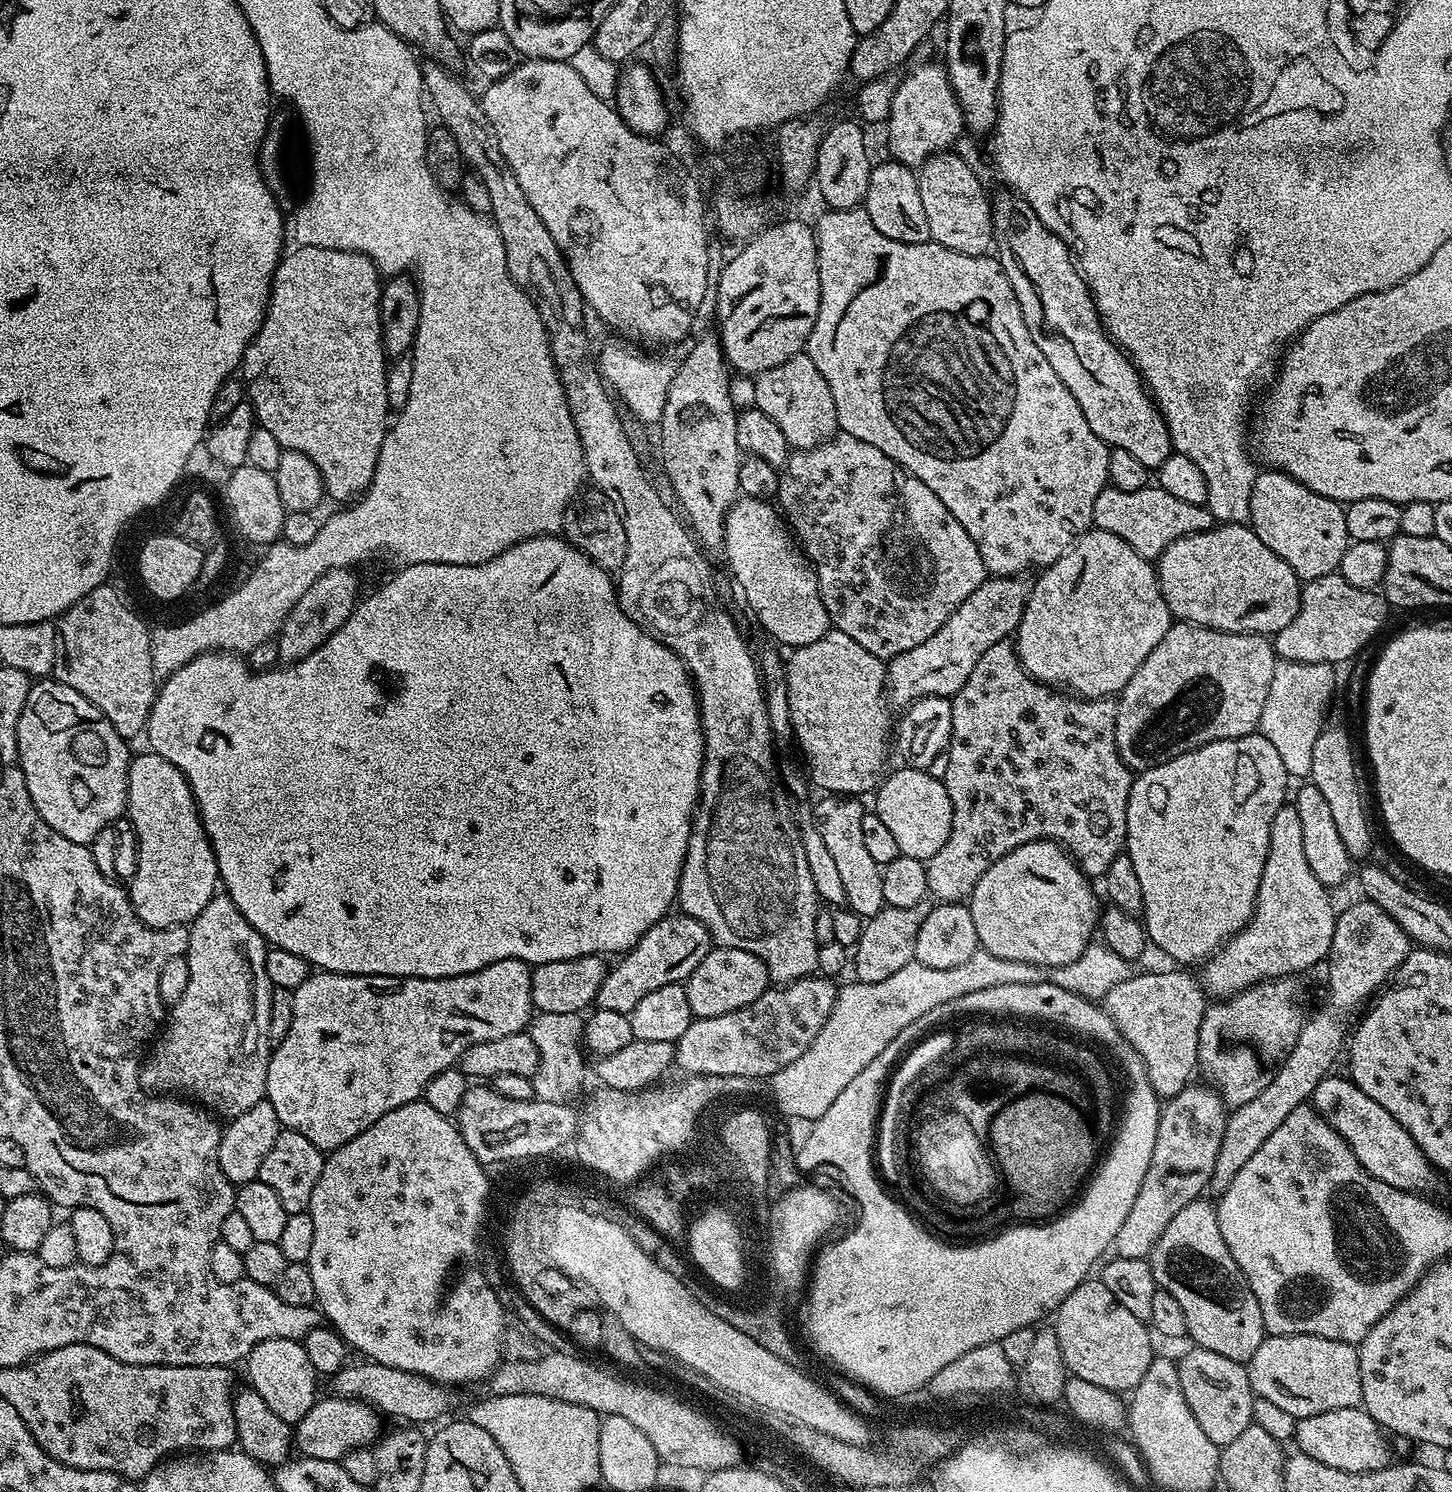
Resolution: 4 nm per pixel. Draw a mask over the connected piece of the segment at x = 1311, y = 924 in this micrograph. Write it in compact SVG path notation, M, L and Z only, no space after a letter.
M1285 802L1278 814L1274 814L1274 822L1270 822L1270 846L1266 854L1266 866L1262 870L1262 878L1258 882L1256 910L1251 920L1236 936L1228 939L1220 951L1203 961L1204 976L1202 987L1209 997L1229 998L1237 996L1255 984L1265 980L1278 980L1281 976L1296 976L1316 963L1327 961L1328 951L1332 949L1334 926L1338 915L1332 909L1332 900L1328 897L1329 889L1318 878L1314 878L1314 870L1310 870L1302 839L1302 821L1295 803Z

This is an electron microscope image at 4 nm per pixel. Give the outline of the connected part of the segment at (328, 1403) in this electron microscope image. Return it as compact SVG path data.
M328 1394L328 1397L317 1399L314 1407L306 1414L306 1418L302 1418L294 1426L294 1444L300 1447L298 1450L300 1456L309 1456L310 1458L318 1458L319 1460L335 1460L343 1461L344 1455L354 1451L355 1448L366 1448L375 1445L376 1441L382 1435L382 1427L380 1428L381 1413L375 1408L364 1403L363 1400L348 1400L344 1396Z

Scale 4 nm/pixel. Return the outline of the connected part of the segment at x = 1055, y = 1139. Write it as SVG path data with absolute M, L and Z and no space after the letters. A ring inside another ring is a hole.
M1027 1096L1027 1100L1012 1105L996 1121L993 1136L1001 1163L1004 1164L1005 1172L1008 1172L1008 1179L1012 1181L1013 1188L1016 1188L1018 1197L1016 1203L1007 1201L1006 1208L1020 1215L1040 1216L1040 1212L1071 1205L1098 1163L1092 1157L1092 1136L1088 1136L1083 1121L1066 1104L1060 1100L1048 1099L1048 1096Z

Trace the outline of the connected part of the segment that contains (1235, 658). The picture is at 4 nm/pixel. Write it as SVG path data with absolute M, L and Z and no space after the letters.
M1173 623L1166 638L1150 650L1146 662L1134 670L1134 678L1130 678L1118 694L1116 745L1122 762L1139 774L1198 746L1253 735L1260 726L1262 706L1266 706L1266 694L1270 694L1270 678L1274 678L1277 662L1269 637L1257 636L1254 632L1219 632L1213 628L1198 628L1195 624Z

